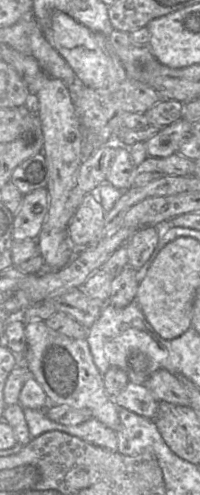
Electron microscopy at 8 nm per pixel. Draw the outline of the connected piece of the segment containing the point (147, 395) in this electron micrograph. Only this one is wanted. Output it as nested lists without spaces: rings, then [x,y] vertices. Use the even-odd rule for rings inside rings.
[[[131,381],[114,397],[114,401],[119,408],[149,419],[155,418],[159,408],[159,401],[152,396],[145,384]]]

